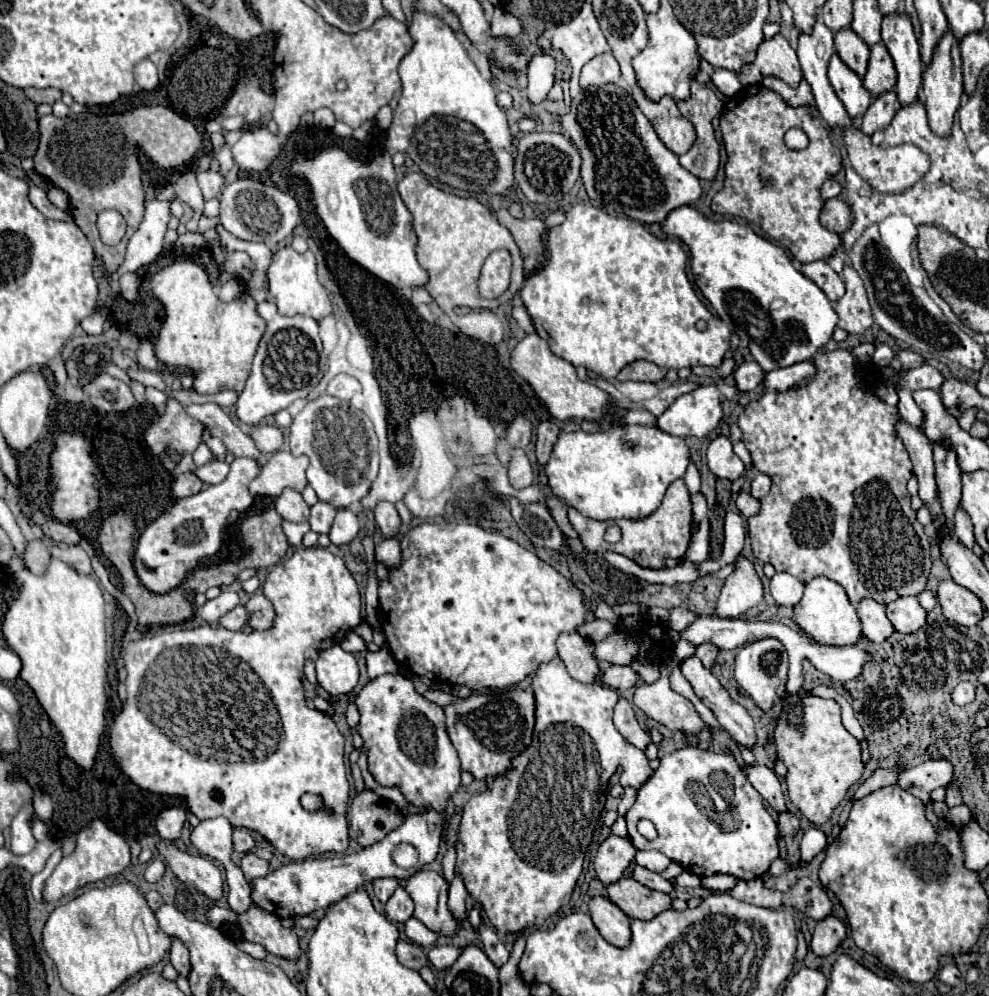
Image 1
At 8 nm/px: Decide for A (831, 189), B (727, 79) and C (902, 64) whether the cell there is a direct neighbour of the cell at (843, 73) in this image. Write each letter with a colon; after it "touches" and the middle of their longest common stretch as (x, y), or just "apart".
A: apart
B: apart
C: apart

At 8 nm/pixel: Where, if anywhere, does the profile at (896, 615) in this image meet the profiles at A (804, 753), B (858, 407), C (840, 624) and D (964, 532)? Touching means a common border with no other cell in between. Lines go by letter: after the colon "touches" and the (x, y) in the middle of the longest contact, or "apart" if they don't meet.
A: apart
B: touches (901, 597)
C: apart
D: apart

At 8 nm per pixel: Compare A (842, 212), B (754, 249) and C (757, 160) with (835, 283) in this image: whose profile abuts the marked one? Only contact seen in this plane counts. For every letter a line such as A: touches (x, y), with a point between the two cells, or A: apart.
A: apart
B: touches (815, 283)
C: touches (813, 261)

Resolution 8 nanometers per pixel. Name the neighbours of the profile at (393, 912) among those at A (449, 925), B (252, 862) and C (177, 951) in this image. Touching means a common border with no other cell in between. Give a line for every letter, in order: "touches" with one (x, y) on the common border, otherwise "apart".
A: touches (410, 898)
B: apart
C: apart

